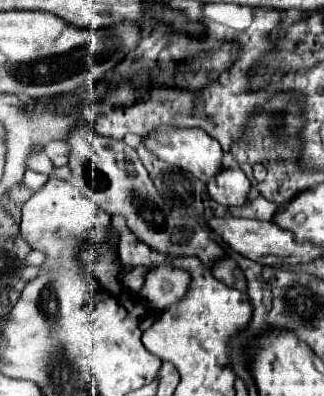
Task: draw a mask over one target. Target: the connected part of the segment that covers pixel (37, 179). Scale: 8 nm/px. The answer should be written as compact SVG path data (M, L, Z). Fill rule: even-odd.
M26 170L24 180L22 180L22 184L24 184L24 186L28 186L28 188L32 188L34 192L36 192L36 190L40 190L46 182L48 182L48 178L46 178L44 174L40 174L40 172L34 172L34 170Z

